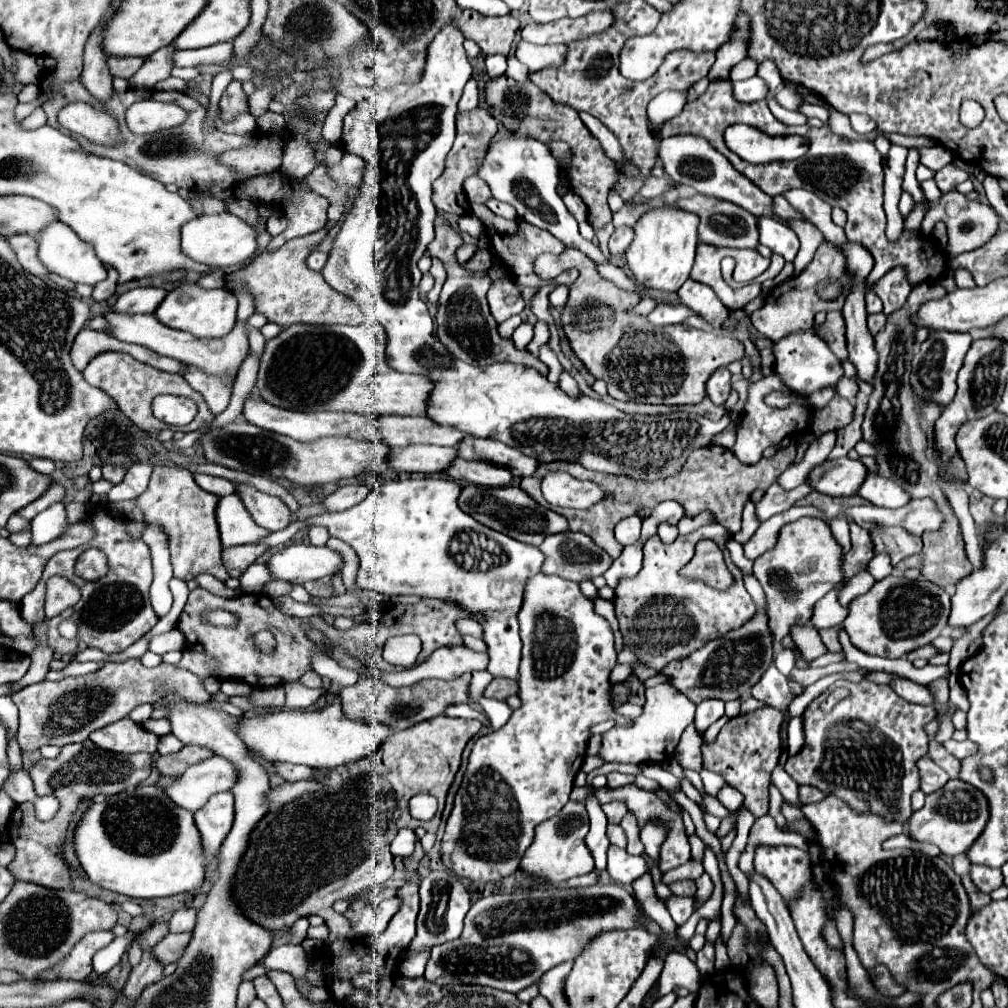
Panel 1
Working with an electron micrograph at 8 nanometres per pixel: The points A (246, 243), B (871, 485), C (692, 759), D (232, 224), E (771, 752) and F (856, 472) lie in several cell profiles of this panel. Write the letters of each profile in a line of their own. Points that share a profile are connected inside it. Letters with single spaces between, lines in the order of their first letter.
A D
B
C
E
F

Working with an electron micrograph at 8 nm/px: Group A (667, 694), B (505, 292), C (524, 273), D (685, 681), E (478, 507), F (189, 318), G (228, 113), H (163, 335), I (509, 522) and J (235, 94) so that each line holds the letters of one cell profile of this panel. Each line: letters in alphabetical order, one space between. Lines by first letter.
A
B
C
D
E I
F
G J
H

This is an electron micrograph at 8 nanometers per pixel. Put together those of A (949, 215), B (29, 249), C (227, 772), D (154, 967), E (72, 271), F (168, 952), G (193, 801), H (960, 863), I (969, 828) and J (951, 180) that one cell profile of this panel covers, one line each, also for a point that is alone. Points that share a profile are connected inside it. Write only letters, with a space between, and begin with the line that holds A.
A
B
C G
D
E
F
H
I
J

